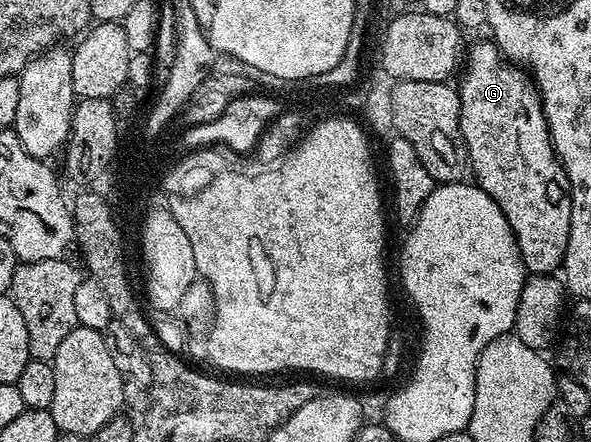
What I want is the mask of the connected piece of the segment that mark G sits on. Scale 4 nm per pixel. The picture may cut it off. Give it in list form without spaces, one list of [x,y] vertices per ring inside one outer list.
[[[495,40],[476,41],[468,49],[468,62],[464,65],[464,78],[458,84],[460,95],[460,136],[463,152],[466,154],[466,165],[472,168],[475,184],[480,186],[498,207],[502,207],[502,215],[506,215],[506,223],[514,231],[514,239],[518,243],[520,257],[524,261],[525,270],[529,274],[555,274],[558,267],[564,264],[564,252],[566,243],[570,239],[570,211],[572,210],[572,196],[568,190],[568,176],[562,167],[555,149],[552,148],[552,139],[548,136],[548,121],[544,118],[544,106],[540,104],[540,91],[536,87],[535,81],[519,64],[507,60],[503,53],[500,52],[500,46]]]

